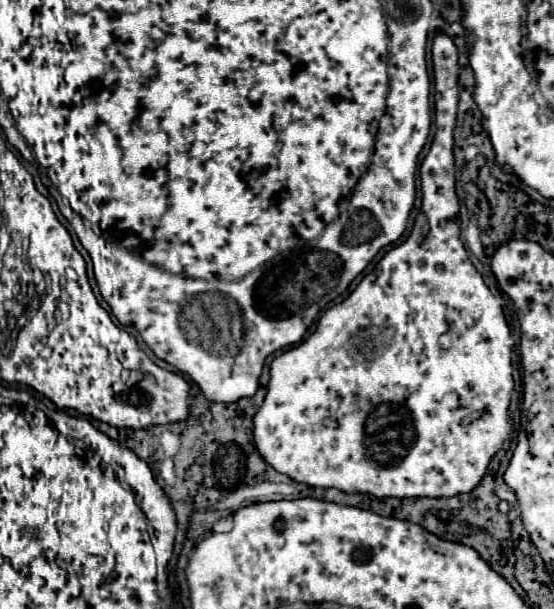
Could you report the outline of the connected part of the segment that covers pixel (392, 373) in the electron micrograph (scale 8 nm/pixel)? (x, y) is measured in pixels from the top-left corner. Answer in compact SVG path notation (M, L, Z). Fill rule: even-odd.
M440 33L440 35L434 37L434 43L432 43L432 61L434 61L434 107L436 107L434 125L436 125L436 135L434 135L434 141L432 141L432 147L430 147L428 155L424 157L424 161L422 161L422 165L420 165L422 211L418 213L418 217L416 217L416 221L414 221L414 229L412 229L410 237L408 237L402 245L390 249L390 251L376 263L374 271L368 273L368 275L360 281L360 285L358 285L342 303L330 307L330 309L318 319L316 331L314 331L304 343L300 343L298 347L294 347L294 349L290 349L290 351L286 351L286 353L282 353L282 355L278 355L278 357L272 361L270 383L268 383L268 387L266 387L266 389L268 389L268 391L266 391L266 399L264 399L262 407L258 409L258 413L254 415L254 443L256 443L256 449L260 451L260 455L264 457L264 461L266 461L268 465L272 465L278 473L284 473L284 475L288 475L290 479L294 479L294 481L298 481L298 483L306 483L306 485L312 485L312 487L334 487L334 489L340 489L340 491L346 491L346 493L368 493L368 495L376 495L376 497L452 497L452 495L458 495L458 493L468 493L468 491L472 491L472 489L480 483L480 479L484 477L484 473L486 473L486 469L488 469L490 459L494 457L494 453L496 453L496 451L506 443L506 439L508 439L508 405L510 405L510 395L512 395L512 389L514 389L514 379L512 379L512 347L514 347L514 341L512 341L512 337L510 337L510 329L508 329L508 323L506 323L506 317L504 317L502 303L492 295L492 291L488 289L488 285L482 281L482 275L480 275L480 273L476 271L476 267L470 263L468 253L466 253L466 249L464 249L464 245L462 245L462 241L460 240L461 228L458 227L460 201L455 190L456 171L454 155L452 155L452 145L454 145L452 133L454 133L456 126L458 111L458 51L456 45L452 43L452 39L450 39L448 35L442 35L442 33ZM454 331L458 333L456 341L452 341L452 345L450 345L448 349L440 347L440 343L438 343L438 341L440 341L440 335L452 335Z

